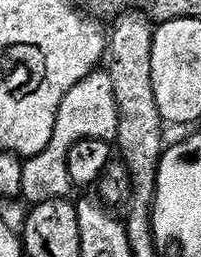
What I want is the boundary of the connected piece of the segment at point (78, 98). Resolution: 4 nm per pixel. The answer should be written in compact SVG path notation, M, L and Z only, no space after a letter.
M72 91L69 92L67 94L63 95L63 100L60 101L59 105L57 106L56 109L56 117L55 117L55 126L51 131L51 138L48 141L47 145L44 147L43 150L41 150L39 153L35 154L35 155L30 155L27 158L24 158L22 160L23 163L23 170L22 170L22 180L20 181L20 198L22 200L27 200L28 204L34 204L34 203L38 203L39 201L43 201L43 200L49 200L49 199L55 199L55 198L66 198L67 196L70 196L72 194L72 192L74 190L74 183L72 182L72 180L69 177L69 173L67 171L67 153L69 153L69 149L71 149L72 145L75 144L75 142L90 136L93 138L99 138L99 139L104 139L104 141L106 142L112 142L114 140L115 137L115 113L114 110L112 108L105 109L105 99L106 99L106 103L107 103L107 97L106 94L104 93L79 93L80 91Z

